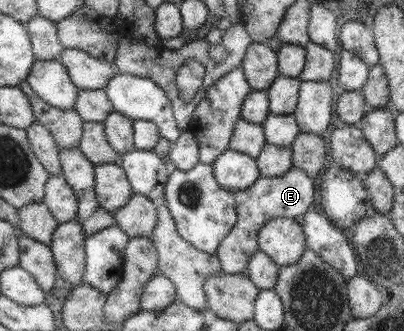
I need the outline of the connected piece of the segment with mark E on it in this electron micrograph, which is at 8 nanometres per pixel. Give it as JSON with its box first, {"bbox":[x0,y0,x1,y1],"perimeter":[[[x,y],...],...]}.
{"bbox":[214,166,313,274],"perimeter":[[[291,166],[279,177],[259,176],[249,187],[232,191],[236,222],[223,236],[216,247],[214,255],[220,263],[223,273],[241,274],[245,272],[251,255],[258,250],[256,236],[262,225],[275,217],[298,219],[312,207],[313,178],[304,171]]]}

